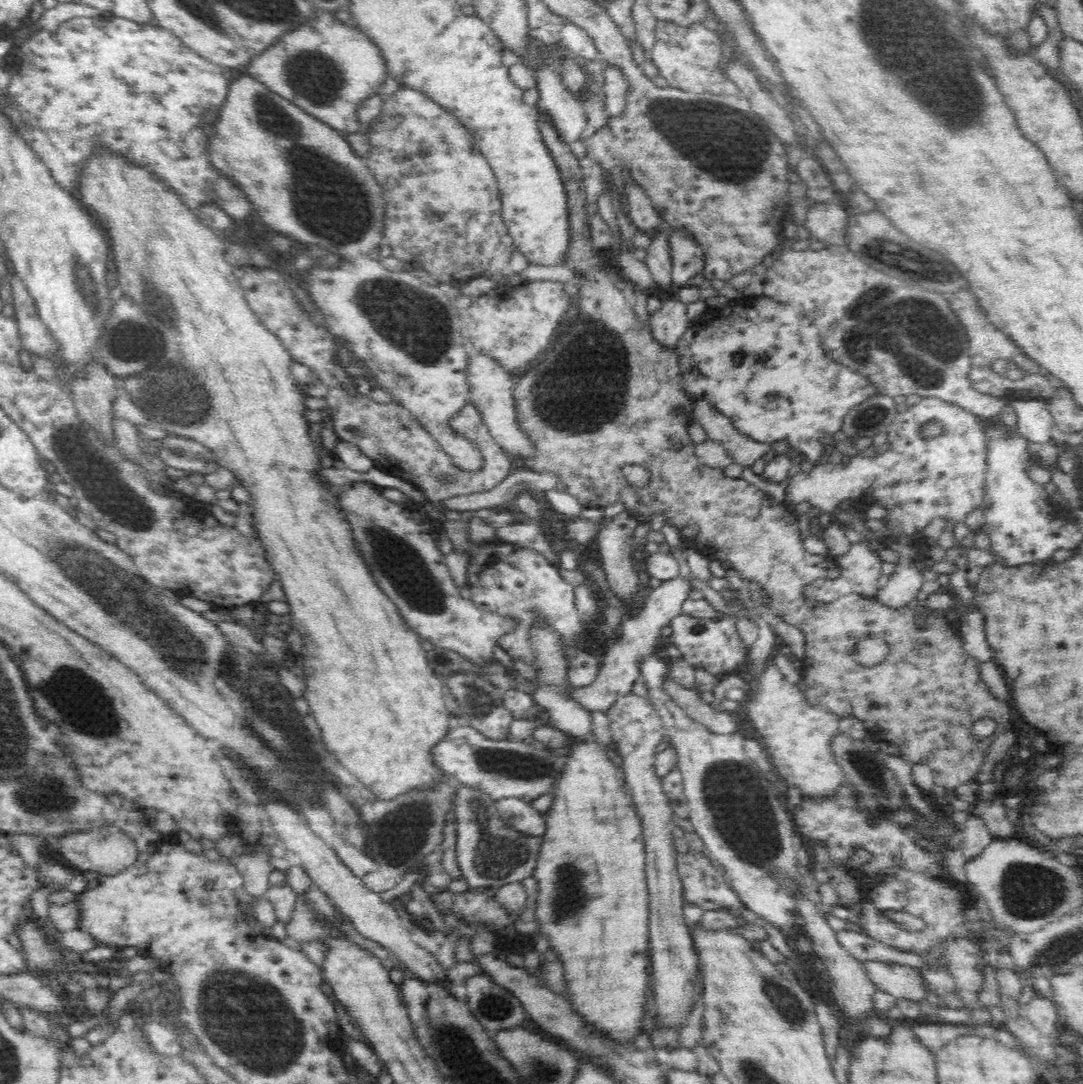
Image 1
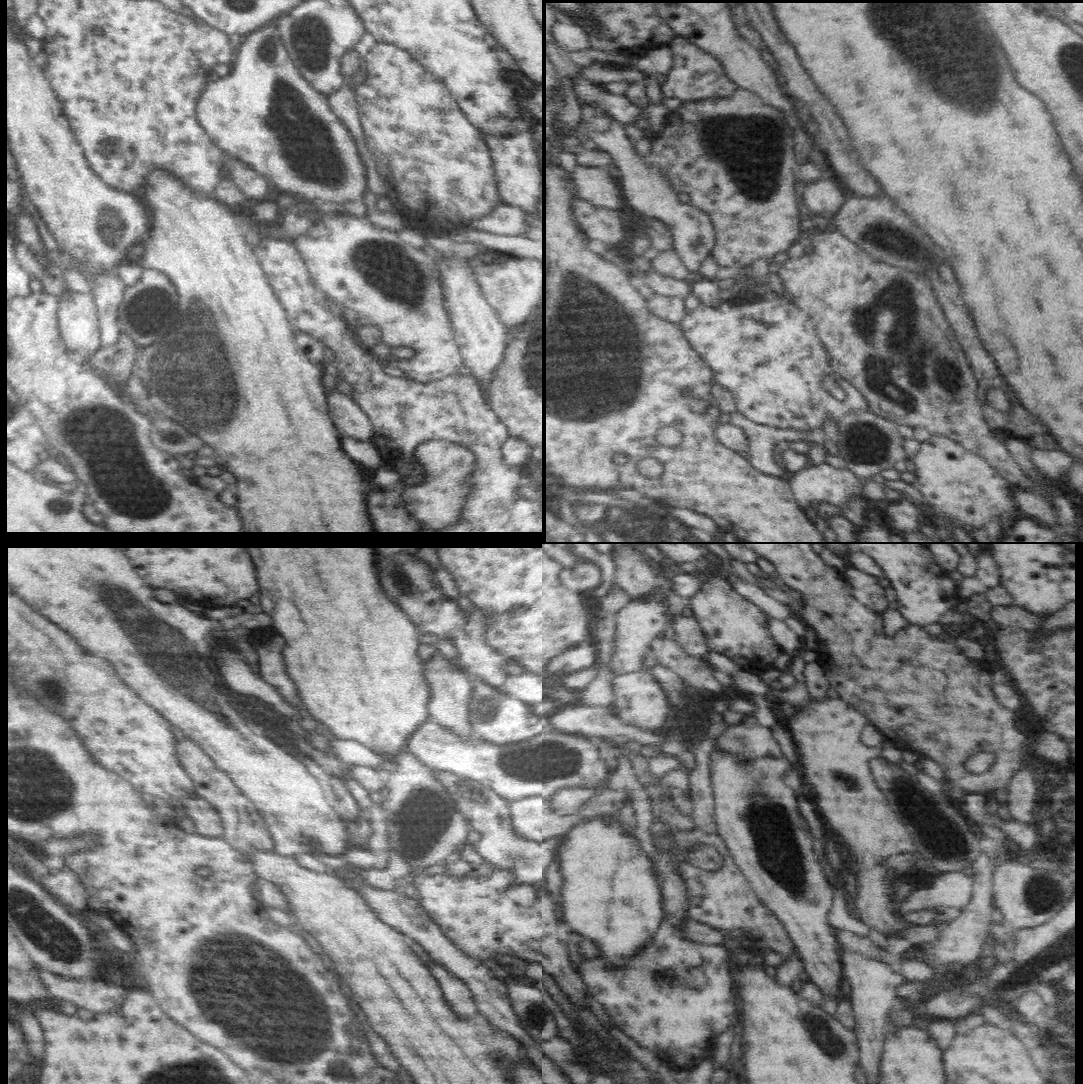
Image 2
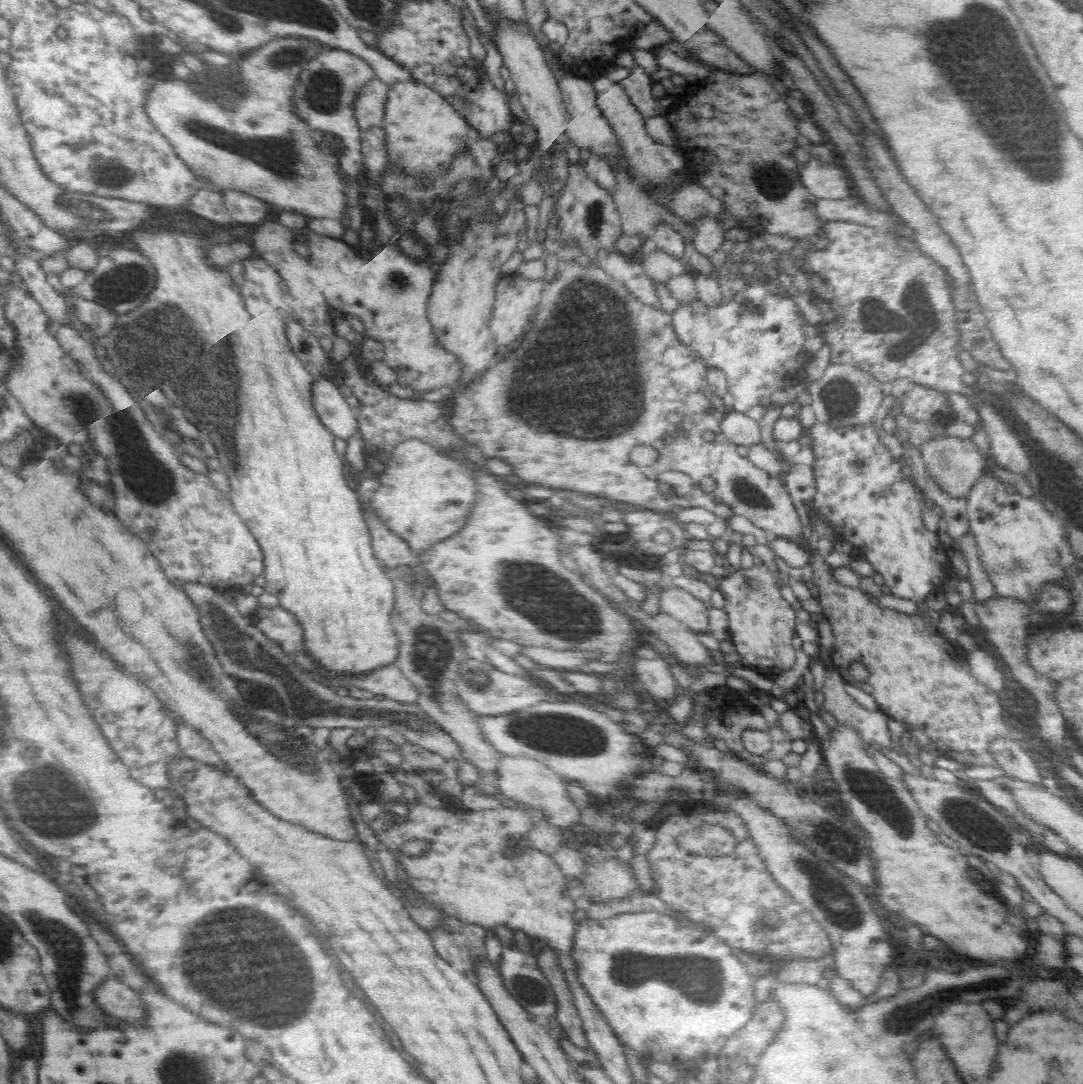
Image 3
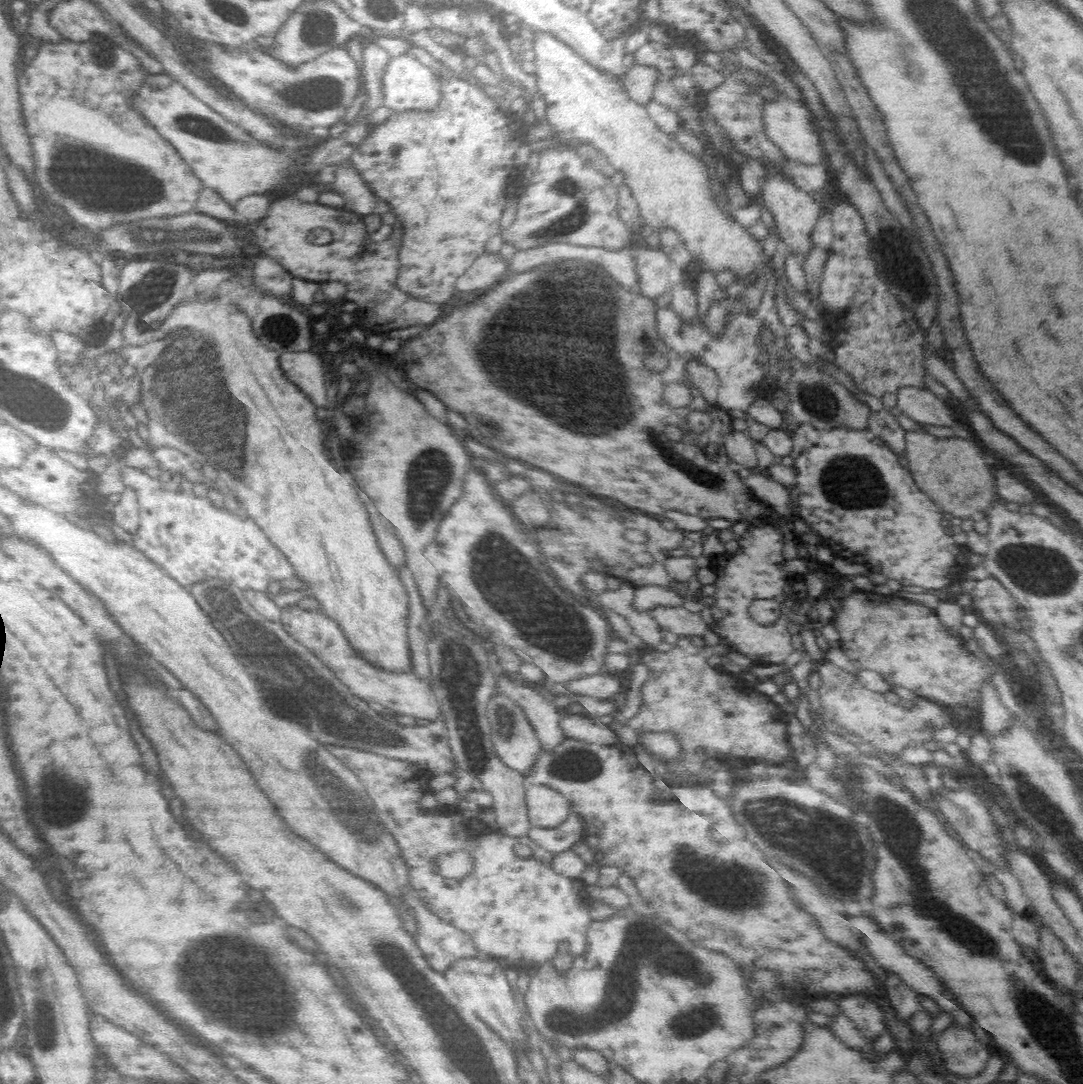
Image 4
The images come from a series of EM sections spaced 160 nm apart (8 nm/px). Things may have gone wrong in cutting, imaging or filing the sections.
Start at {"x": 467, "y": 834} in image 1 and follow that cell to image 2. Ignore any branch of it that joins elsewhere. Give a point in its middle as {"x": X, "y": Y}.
{"x": 534, "y": 863}

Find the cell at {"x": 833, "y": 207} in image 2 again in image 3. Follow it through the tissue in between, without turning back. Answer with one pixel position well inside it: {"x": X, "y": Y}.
{"x": 826, "y": 180}

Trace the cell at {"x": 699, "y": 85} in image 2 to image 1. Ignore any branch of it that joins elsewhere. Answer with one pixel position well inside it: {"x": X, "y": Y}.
{"x": 690, "y": 58}

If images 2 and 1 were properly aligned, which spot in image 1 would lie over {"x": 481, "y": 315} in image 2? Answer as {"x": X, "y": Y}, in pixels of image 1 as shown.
{"x": 485, "y": 342}

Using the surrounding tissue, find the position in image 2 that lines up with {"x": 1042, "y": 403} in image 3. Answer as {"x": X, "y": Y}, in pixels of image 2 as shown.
{"x": 1074, "y": 463}

